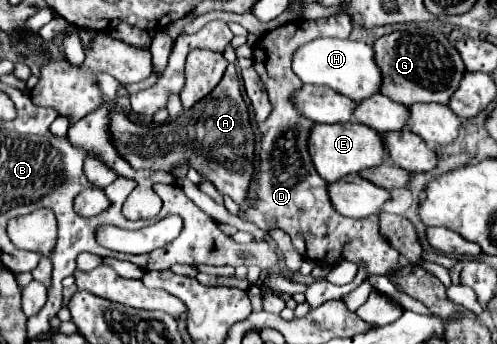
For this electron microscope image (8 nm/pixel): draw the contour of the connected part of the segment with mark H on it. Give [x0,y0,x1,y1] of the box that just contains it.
[292,37,380,101]

